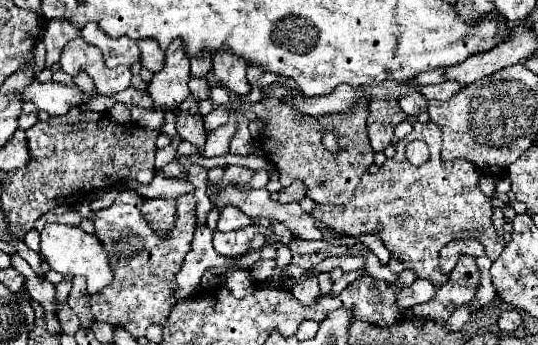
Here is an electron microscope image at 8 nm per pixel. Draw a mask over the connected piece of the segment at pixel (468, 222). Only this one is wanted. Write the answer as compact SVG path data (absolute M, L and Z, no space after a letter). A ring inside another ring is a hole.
M417 122L413 124L413 132L397 142L395 150L395 156L387 158L377 174L365 172L361 176L353 198L345 206L315 204L311 216L321 220L325 226L349 236L381 230L381 238L389 254L399 258L399 262L407 270L413 270L417 278L427 278L437 288L447 282L447 276L443 276L439 268L439 250L459 232L477 230L477 238L485 246L485 254L489 258L497 258L503 252L505 242L495 232L491 222L491 198L485 196L477 186L479 170L465 158L451 162L443 162L439 158L441 128L435 122ZM411 140L421 140L429 146L429 160L421 166L413 166L405 158L405 146Z

